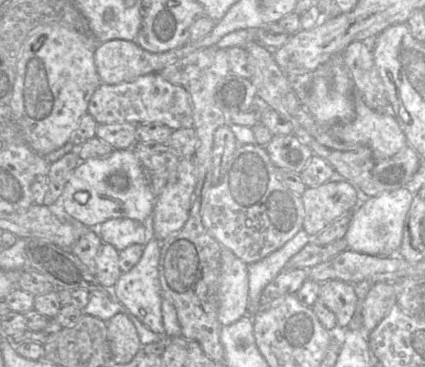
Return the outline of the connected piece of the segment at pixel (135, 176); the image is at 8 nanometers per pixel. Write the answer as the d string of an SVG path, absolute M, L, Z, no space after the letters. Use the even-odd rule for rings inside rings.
M132 148L113 149L107 156L81 161L71 173L60 196L65 212L86 226L102 224L111 218L131 218L142 222L146 242L154 239L152 211L155 200L147 175ZM77 191L87 192L88 201L83 204L76 202L74 194Z

